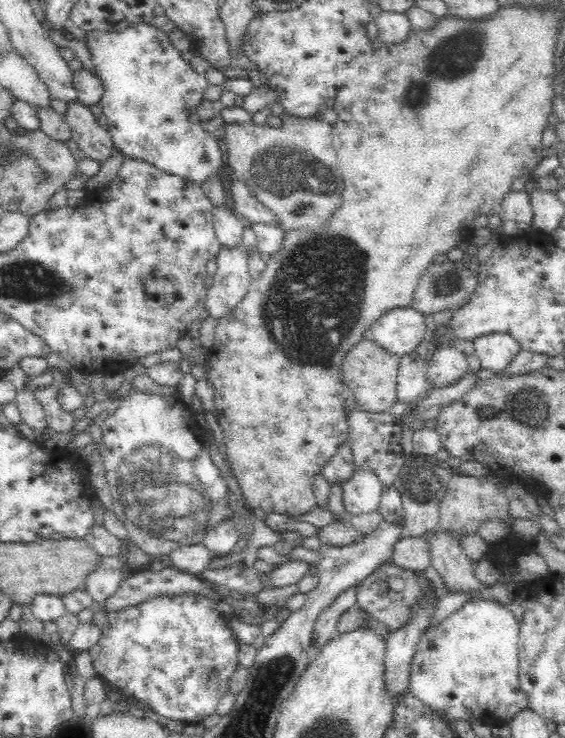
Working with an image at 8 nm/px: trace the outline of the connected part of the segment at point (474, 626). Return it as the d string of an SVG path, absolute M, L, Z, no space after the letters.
M477 598L473 601L466 601L462 608L456 610L454 614L449 614L436 628L432 628L426 634L420 634L418 642L416 643L416 650L414 654L414 662L411 669L410 688L408 692L410 695L416 695L424 704L432 707L439 712L447 712L451 720L466 719L466 720L481 720L486 717L493 716L502 718L503 721L509 721L514 718L516 714L520 714L522 710L531 710L531 704L528 698L528 693L522 690L520 686L520 657L519 657L519 624L514 618L513 612L508 607L500 606L495 602L490 602L482 598Z

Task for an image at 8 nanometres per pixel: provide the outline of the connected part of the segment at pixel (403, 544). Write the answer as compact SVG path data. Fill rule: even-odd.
M406 536L401 539L392 554L392 562L400 569L422 571L432 564L427 542L420 538Z

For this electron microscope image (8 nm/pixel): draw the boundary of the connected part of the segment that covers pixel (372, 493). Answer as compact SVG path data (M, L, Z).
M357 466L342 486L343 503L348 514L365 513L379 506L383 484L370 466Z

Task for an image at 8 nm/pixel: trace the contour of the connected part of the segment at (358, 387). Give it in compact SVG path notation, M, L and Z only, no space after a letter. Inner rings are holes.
M366 338L348 352L344 360L344 384L358 400L360 410L372 413L391 411L399 402L399 368L400 355L380 346L376 340Z

